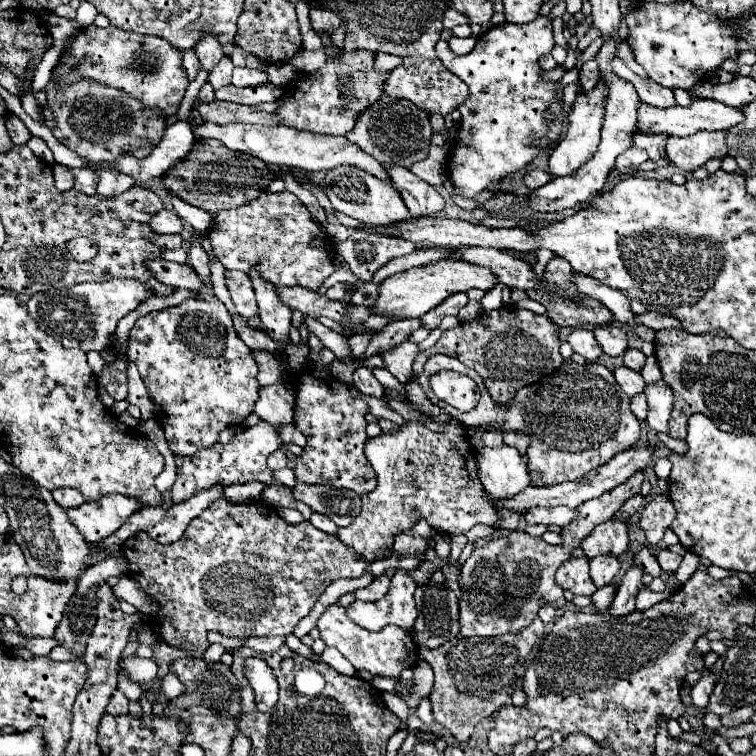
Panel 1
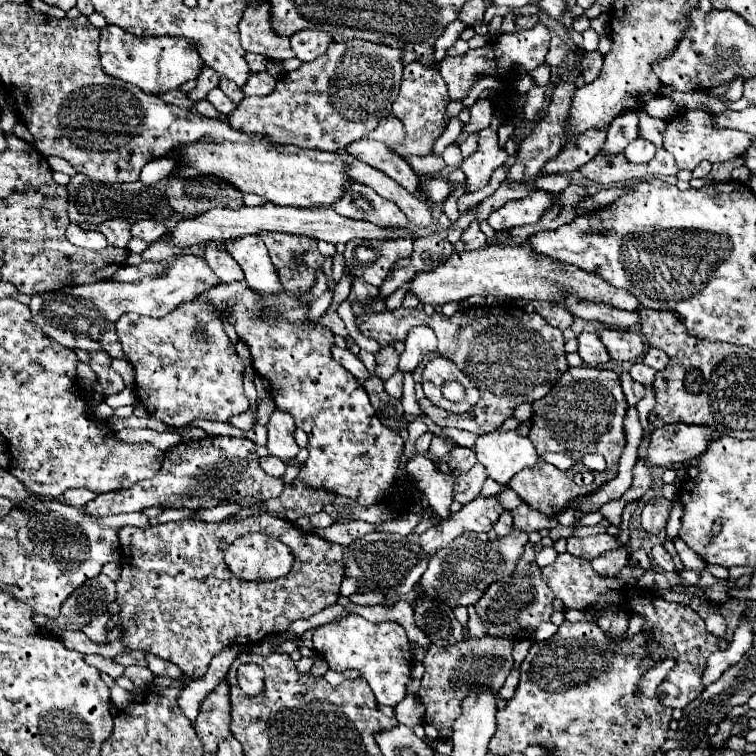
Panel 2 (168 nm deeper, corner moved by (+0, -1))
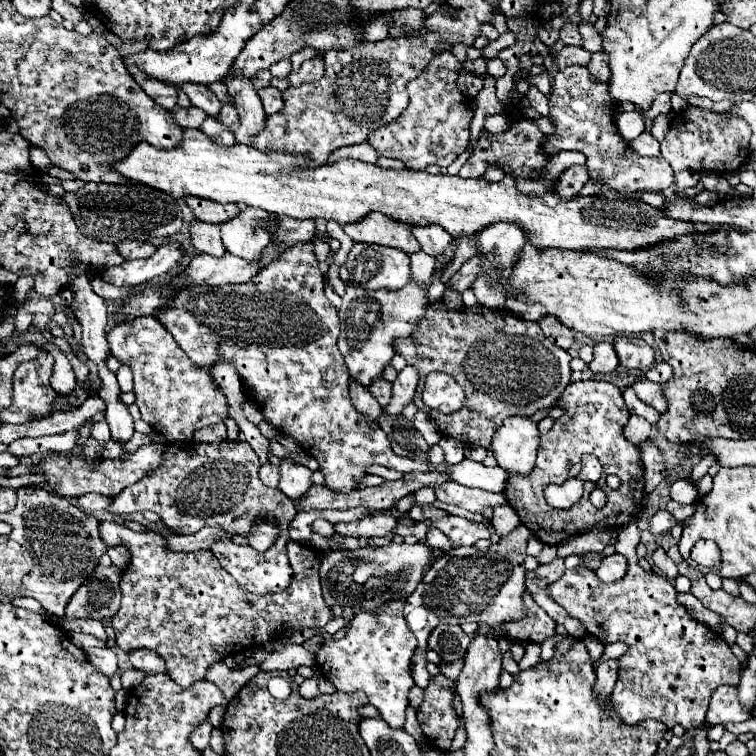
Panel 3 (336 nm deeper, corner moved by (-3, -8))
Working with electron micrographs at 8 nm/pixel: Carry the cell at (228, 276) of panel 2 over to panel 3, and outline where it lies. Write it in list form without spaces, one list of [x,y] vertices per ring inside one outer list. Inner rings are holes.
[[[193,220],[191,226],[189,226],[189,236],[191,236],[193,246],[199,252],[207,252],[207,254],[213,254],[213,256],[223,256],[225,248],[223,248],[223,242],[221,242],[221,236],[219,236],[219,226]]]

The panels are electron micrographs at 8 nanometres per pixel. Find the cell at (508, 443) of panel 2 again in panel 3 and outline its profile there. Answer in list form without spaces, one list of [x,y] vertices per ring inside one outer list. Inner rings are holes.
[[[509,416],[493,436],[497,464],[509,474],[529,474],[539,450],[537,422],[529,416]]]

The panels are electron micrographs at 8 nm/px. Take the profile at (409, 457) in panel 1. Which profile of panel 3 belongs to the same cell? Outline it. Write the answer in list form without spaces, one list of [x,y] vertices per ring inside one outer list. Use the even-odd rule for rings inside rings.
[[[503,504],[503,506],[494,509],[492,525],[499,536],[505,536],[505,534],[513,532],[519,524],[521,524],[521,520],[509,504]]]

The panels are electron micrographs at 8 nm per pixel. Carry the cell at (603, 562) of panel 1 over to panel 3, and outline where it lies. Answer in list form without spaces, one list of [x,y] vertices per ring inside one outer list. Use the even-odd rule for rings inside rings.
[[[613,554],[613,556],[603,558],[603,564],[597,568],[595,574],[603,582],[617,582],[625,576],[625,572],[627,572],[627,558],[621,554]]]

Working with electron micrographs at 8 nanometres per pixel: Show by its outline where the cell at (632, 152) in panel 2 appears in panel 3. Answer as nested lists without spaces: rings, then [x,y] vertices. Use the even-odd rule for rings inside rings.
[[[643,132],[639,134],[633,142],[631,142],[631,148],[641,154],[641,156],[659,156],[659,142],[649,134],[649,132]]]

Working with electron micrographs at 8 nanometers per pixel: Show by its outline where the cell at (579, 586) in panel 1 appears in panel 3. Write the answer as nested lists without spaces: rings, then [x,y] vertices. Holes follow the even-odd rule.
[[[635,522],[618,530],[615,549],[628,561],[627,574],[621,580],[605,584],[595,572],[579,566],[567,570],[547,590],[603,646],[613,642],[627,644],[627,652],[617,660],[619,678],[611,692],[613,710],[623,724],[635,726],[643,720],[659,720],[669,730],[675,724],[697,728],[705,722],[715,688],[739,684],[741,662],[721,634],[691,618],[687,608],[677,602],[677,590],[667,578],[647,572],[637,564],[637,544],[639,530]]]

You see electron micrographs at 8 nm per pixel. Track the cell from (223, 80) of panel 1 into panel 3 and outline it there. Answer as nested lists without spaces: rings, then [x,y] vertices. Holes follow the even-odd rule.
[[[225,104],[221,110],[219,110],[219,116],[217,116],[219,122],[223,122],[227,126],[227,130],[235,132],[239,128],[239,116],[237,116],[237,110],[235,106],[231,104]]]

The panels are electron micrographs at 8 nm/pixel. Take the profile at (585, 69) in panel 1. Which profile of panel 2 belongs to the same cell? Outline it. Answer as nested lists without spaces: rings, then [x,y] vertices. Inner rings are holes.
[[[594,51],[594,53],[584,53],[584,57],[582,57],[582,61],[580,61],[580,67],[582,67],[582,75],[584,75],[584,79],[586,79],[586,83],[592,83],[596,77],[598,77],[598,73],[600,73],[600,69],[602,69],[602,55],[598,53],[598,51]]]

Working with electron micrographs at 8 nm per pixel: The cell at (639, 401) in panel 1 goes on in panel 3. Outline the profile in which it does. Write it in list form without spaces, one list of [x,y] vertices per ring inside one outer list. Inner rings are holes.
[[[631,416],[627,426],[625,426],[625,438],[633,444],[639,444],[643,440],[647,440],[651,436],[651,424],[647,424],[643,418],[637,418],[637,416]]]

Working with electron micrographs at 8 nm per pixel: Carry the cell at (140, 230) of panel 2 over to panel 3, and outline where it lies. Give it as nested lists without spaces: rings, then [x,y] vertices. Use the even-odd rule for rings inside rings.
[[[123,240],[117,244],[119,254],[125,260],[139,260],[139,258],[147,258],[155,252],[155,246],[147,244],[147,242],[135,242],[135,240]]]

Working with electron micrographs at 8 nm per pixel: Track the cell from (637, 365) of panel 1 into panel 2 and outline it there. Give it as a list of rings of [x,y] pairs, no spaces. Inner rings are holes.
[[[634,363],[628,373],[632,375],[632,379],[636,379],[636,381],[642,383],[642,385],[652,383],[652,381],[654,381],[654,375],[656,375],[656,371],[654,371],[652,367],[644,365],[644,363]]]

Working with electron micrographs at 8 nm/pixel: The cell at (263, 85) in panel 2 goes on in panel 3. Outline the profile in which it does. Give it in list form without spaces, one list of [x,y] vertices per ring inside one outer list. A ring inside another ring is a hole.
[[[267,86],[267,88],[259,90],[259,98],[263,102],[263,108],[265,108],[267,116],[271,116],[271,114],[275,114],[283,108],[283,94],[277,88]]]

